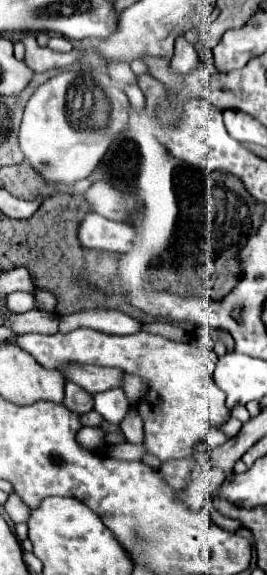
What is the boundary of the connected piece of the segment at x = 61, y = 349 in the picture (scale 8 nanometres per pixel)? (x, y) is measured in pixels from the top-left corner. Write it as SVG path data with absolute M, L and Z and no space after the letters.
M74 329L70 333L18 335L16 343L24 351L32 351L32 357L46 369L58 369L68 363L118 367L130 371L148 381L148 395L138 403L138 411L144 419L144 445L148 453L160 461L182 459L194 455L194 445L204 435L230 417L224 405L224 395L214 385L214 363L206 353L190 343L176 343L160 335L136 333L136 335L106 335L96 329Z

